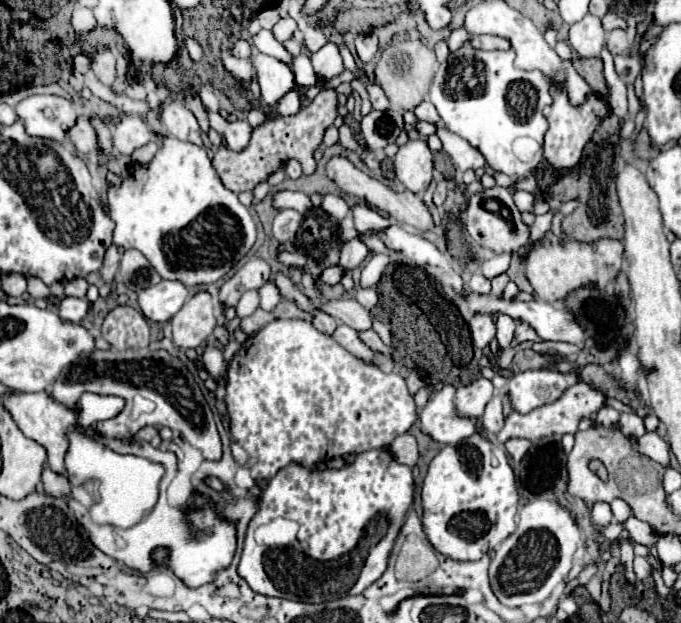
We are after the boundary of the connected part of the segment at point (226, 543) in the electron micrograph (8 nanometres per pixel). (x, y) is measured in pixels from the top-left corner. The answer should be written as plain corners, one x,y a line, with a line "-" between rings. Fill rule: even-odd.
94,434
94,436
98,436
98,440
102,440
102,444
106,444
108,448
114,448
114,452
144,456
144,458
148,458
148,460
152,460
152,462
164,464
166,474
164,474
164,478
162,478
162,482
160,482
160,498
158,498
156,506
152,508
152,512
150,512
148,516
144,516
138,524
134,524
134,526
130,526
130,528
100,526
100,524
96,524
96,522
92,522
90,512
88,512
86,506
82,506
80,502
76,502
74,498
68,498
68,508
74,512
78,524
82,524
82,528
86,528
86,532
88,532
88,536
90,536
90,542
92,542
98,550
102,550
106,556
110,556
110,558
114,558
114,560
120,560
120,562
124,562
124,566
128,566
130,570
138,570
138,572
142,572
142,574
146,574
146,572
150,572
150,570
154,570
154,568
158,566
158,564
154,564
154,560
152,560
152,552
154,552
156,548
166,548
166,550
168,550
166,568
172,570
188,588
196,588
196,586
214,582
216,574
218,574
220,570
226,570
226,568
232,564
232,558
234,558
234,554
236,554
236,522
218,516
216,504
214,504
208,496
198,494
198,492
194,492
194,490
192,490
190,498
186,500
184,508
182,508
182,506
176,506
176,508
168,506
168,502
166,502
166,488
168,488
168,482
172,482
172,478
176,476
176,470
178,470
178,462
176,462
176,454
174,454
174,452
154,448
152,444
142,442
142,440
136,440
136,438
118,440
118,438
104,438
104,436
100,436
100,434

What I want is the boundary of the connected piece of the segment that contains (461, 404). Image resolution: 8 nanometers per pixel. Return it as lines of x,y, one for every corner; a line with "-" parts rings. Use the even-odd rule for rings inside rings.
480,376
470,386
462,386
456,390
456,410
466,418
480,418
492,396
494,396
492,382

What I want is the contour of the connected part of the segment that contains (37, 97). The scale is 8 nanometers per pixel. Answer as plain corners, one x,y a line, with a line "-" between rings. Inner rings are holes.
34,94
16,106
18,118
30,136
66,142
66,132
76,122
76,110
70,100
50,94

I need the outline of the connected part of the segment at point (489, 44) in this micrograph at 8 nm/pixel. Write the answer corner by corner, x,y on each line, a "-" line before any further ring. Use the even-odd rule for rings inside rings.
472,36
470,44
480,50
510,50
510,42
500,36

